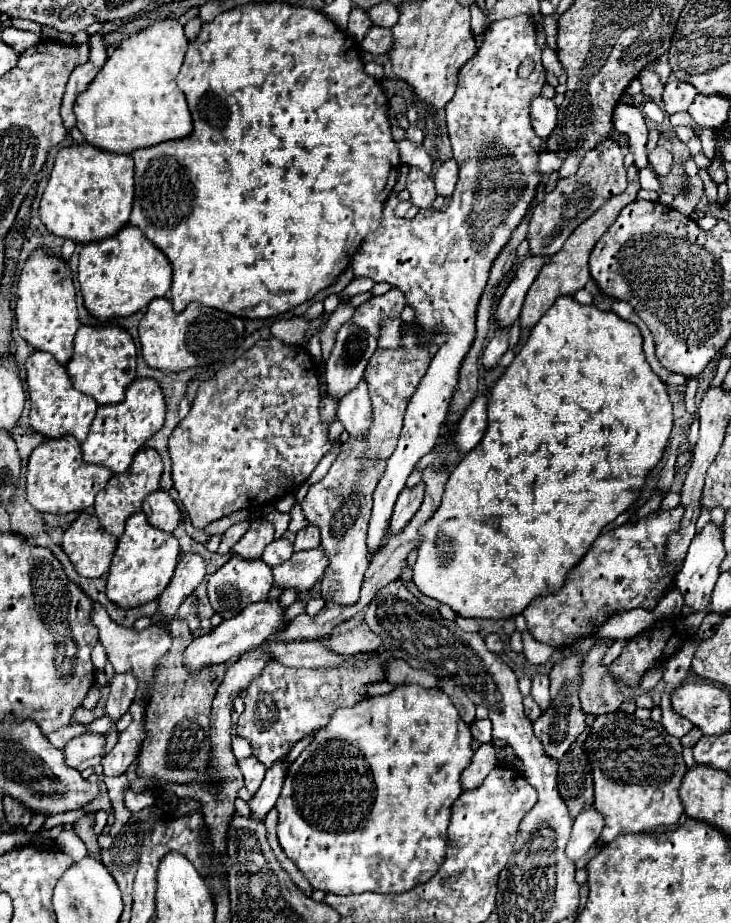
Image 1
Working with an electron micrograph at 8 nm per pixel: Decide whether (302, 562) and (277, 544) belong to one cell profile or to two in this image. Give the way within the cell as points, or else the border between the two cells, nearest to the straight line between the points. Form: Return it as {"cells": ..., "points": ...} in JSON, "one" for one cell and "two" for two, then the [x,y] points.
{"cells":"two","points":[[272,568],[290,559],[290,557],[295,552]]}

